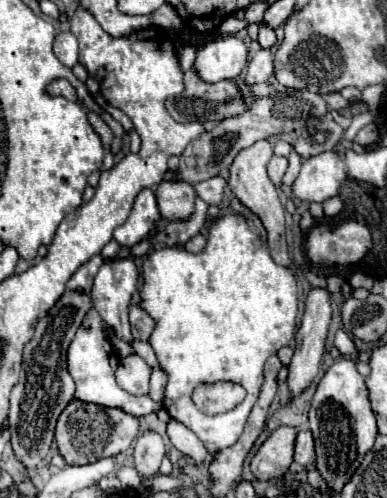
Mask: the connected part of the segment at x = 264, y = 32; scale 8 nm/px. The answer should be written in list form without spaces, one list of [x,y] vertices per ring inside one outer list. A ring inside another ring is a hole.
[[[260,24],[258,42],[260,42],[260,46],[262,46],[262,48],[272,48],[272,46],[276,44],[276,34],[274,34],[270,28],[266,28],[266,26],[262,26],[262,24]]]

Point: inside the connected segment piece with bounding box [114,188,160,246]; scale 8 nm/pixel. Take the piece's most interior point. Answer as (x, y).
(144, 215)

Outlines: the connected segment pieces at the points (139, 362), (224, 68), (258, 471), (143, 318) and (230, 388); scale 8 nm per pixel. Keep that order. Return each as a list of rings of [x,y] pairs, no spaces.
[[[130,354],[126,358],[120,358],[116,370],[116,382],[126,392],[140,396],[140,394],[148,394],[150,374],[152,374],[150,366],[138,354]]]
[[[236,36],[218,38],[198,50],[192,70],[200,80],[214,84],[220,80],[234,80],[248,64],[246,44]]]
[[[282,426],[270,434],[250,462],[250,470],[258,482],[280,478],[292,464],[296,428]]]
[[[132,306],[130,308],[130,326],[132,326],[134,340],[148,342],[152,330],[154,330],[154,320],[140,306]]]
[[[216,382],[202,384],[194,390],[194,404],[204,414],[222,414],[236,408],[246,396],[246,390],[240,384]]]

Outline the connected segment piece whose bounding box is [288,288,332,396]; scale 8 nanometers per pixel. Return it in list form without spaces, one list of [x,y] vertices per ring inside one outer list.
[[[312,288],[308,292],[306,298],[306,308],[304,308],[304,316],[296,334],[296,348],[294,348],[294,358],[288,366],[288,386],[292,396],[300,394],[304,388],[308,388],[308,384],[314,380],[314,376],[318,374],[320,368],[320,360],[324,354],[324,344],[326,344],[326,336],[328,336],[328,328],[330,328],[330,320],[332,320],[332,306],[330,306],[330,292],[326,288]]]

